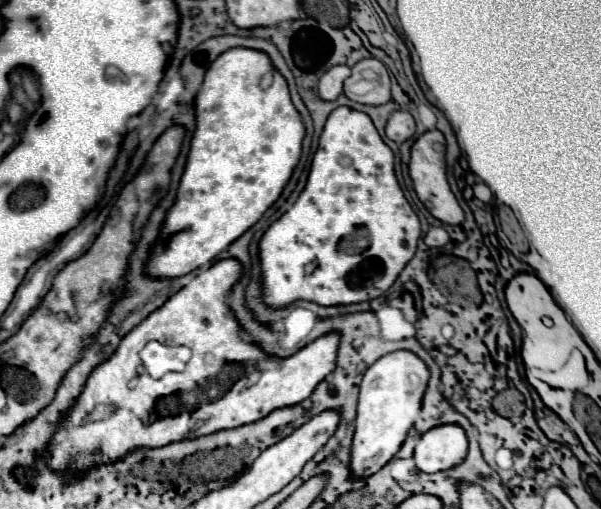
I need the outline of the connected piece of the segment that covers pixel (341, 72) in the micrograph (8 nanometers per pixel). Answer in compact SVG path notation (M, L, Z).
M345 64L329 68L319 80L319 96L323 100L335 100L343 92L343 82L349 76L349 72L351 68Z

